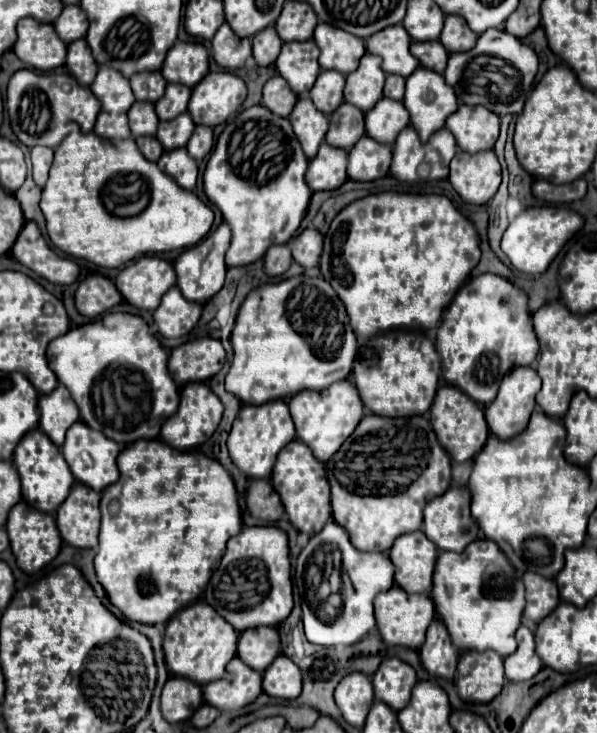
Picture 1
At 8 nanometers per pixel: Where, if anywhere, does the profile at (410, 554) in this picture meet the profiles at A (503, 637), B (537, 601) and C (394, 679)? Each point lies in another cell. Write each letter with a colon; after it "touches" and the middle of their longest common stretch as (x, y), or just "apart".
A: touches (433, 572)
B: apart
C: apart

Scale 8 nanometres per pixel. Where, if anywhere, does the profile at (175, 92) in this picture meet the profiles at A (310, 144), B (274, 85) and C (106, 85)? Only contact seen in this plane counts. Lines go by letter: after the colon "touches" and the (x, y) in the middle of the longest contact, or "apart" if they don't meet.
A: apart
B: apart
C: apart

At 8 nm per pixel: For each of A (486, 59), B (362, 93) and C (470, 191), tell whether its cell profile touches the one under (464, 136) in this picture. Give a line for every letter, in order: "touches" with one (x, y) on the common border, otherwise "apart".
A: touches (483, 105)
B: apart
C: touches (476, 151)

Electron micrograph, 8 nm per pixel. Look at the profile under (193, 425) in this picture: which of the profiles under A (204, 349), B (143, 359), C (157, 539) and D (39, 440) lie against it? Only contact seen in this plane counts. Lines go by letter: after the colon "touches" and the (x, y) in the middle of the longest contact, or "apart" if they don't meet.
A: touches (194, 381)
B: touches (172, 414)
C: touches (175, 447)
D: apart

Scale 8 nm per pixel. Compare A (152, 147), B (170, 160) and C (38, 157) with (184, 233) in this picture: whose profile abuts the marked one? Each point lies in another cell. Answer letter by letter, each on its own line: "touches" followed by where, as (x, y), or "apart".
A: touches (142, 153)
B: touches (173, 178)
C: touches (49, 169)

